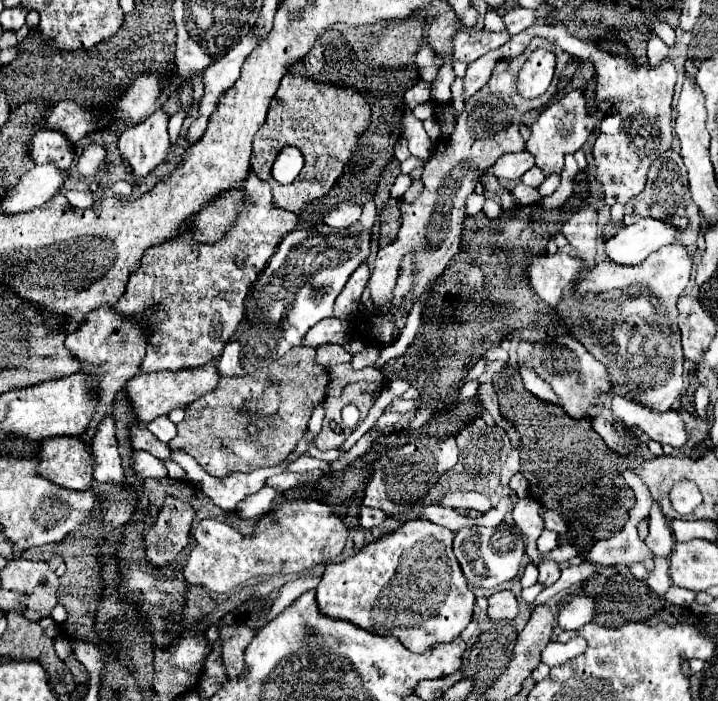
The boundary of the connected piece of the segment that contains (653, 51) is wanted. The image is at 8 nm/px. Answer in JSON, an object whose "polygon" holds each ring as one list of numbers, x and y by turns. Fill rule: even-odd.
{"polygon":[[656,33,648,35,646,49,648,49,648,65,658,65,668,55,668,45]]}

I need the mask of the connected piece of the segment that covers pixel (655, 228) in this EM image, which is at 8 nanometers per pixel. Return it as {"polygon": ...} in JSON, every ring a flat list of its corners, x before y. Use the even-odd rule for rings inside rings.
{"polygon":[[640,219,638,223,624,227,618,235,606,241,606,255,620,265,632,265,644,261,656,249,674,243,680,237,680,229,660,219]]}

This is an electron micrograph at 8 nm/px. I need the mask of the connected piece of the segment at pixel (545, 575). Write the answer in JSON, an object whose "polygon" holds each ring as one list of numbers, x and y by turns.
{"polygon":[[546,559,546,561,542,561,542,563,538,565,538,571,540,571,538,581,544,583,544,585,552,585,554,581,560,579,560,571,562,571,562,569,560,569,560,565,558,565,556,561]]}

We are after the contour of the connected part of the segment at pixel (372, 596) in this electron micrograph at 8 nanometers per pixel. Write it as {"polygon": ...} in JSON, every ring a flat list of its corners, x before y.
{"polygon":[[406,521,402,529,386,533,380,539,364,545,360,551,340,563,326,565,320,585,316,587,316,601,324,615,350,621,376,635,392,635,400,639,410,651,422,653,436,643,450,643,470,623,476,605,476,595,468,587,460,563,452,551,454,531,432,521]]}

